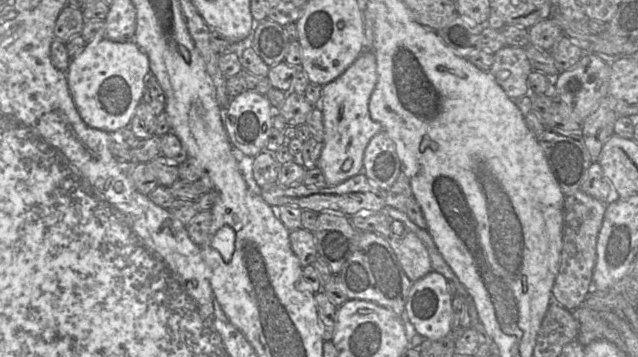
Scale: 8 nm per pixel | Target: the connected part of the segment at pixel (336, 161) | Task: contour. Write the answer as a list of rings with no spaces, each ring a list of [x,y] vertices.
[[[363,51],[363,52],[359,55],[359,57],[354,61],[354,63],[353,63],[351,66],[349,66],[349,67],[347,68],[347,70],[346,70],[341,76],[339,76],[339,77],[338,77],[337,79],[335,79],[334,81],[332,81],[332,82],[330,82],[330,83],[328,83],[328,84],[326,84],[326,85],[323,86],[322,97],[321,97],[321,101],[320,101],[320,103],[319,103],[319,106],[314,106],[314,107],[319,107],[319,109],[322,111],[322,114],[323,114],[323,125],[324,125],[323,149],[322,149],[322,151],[321,151],[321,155],[320,155],[320,158],[319,158],[319,161],[318,161],[318,166],[317,166],[317,167],[320,168],[320,169],[323,171],[324,177],[325,177],[325,181],[326,181],[326,183],[327,183],[327,187],[336,186],[336,185],[338,185],[338,184],[341,184],[341,183],[343,183],[344,181],[348,180],[349,178],[354,177],[354,176],[356,176],[356,175],[358,175],[358,174],[360,174],[360,173],[363,172],[363,158],[364,158],[365,149],[366,149],[366,147],[368,146],[370,140],[371,140],[376,134],[378,134],[379,132],[381,132],[381,131],[383,130],[382,125],[381,125],[380,123],[374,121],[374,120],[370,117],[370,114],[369,114],[369,100],[370,100],[371,94],[372,94],[372,92],[373,92],[373,90],[374,90],[374,88],[375,88],[375,86],[376,86],[376,83],[377,83],[377,65],[376,65],[375,54],[374,54],[373,51]]]

